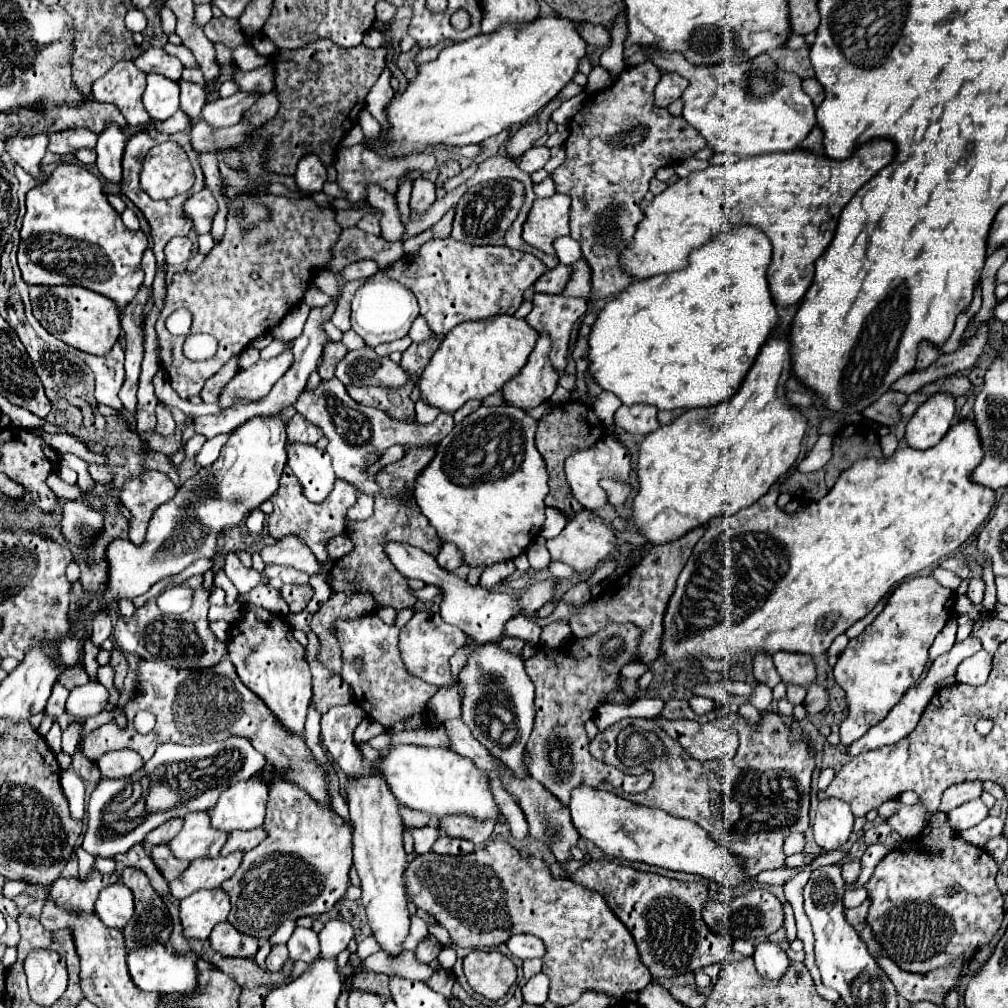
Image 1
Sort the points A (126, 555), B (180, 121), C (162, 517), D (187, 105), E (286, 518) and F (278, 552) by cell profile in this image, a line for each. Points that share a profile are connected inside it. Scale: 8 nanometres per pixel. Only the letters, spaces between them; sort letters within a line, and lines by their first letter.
A C
B
D
E
F

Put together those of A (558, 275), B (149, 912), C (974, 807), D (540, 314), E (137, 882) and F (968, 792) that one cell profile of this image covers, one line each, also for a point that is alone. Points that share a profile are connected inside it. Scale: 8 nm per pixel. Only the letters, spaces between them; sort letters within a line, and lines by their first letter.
A
B E
C
D
F

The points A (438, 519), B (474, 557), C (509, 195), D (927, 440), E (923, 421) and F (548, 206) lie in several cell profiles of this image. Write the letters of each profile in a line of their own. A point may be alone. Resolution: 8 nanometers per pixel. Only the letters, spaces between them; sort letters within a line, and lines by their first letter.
A B
C
D E
F

